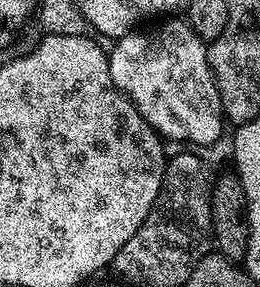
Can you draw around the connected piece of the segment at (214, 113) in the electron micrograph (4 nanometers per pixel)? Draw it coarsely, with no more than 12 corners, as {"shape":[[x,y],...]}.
{"shape":[[188,21],[130,32],[111,80],[162,139],[209,146],[223,111]]}

